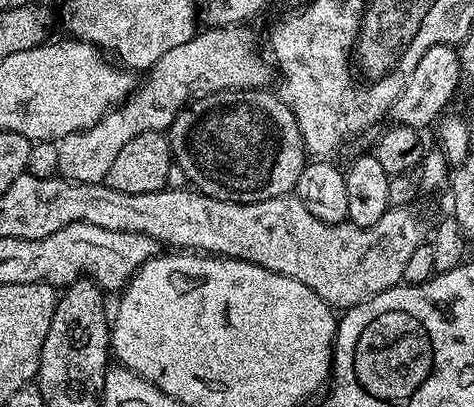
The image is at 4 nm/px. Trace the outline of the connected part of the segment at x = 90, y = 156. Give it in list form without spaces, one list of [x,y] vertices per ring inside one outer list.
[[[244,24],[226,25],[224,27],[205,27],[205,28],[202,28],[200,31],[198,31],[198,33],[196,33],[196,35],[194,35],[194,37],[192,37],[191,39],[187,39],[187,43],[182,43],[182,45],[180,45],[180,47],[175,47],[171,51],[167,51],[167,55],[163,55],[162,57],[160,57],[160,59],[158,59],[157,62],[155,62],[155,64],[153,64],[153,66],[150,67],[150,69],[144,74],[145,82],[143,82],[142,85],[140,82],[140,84],[138,84],[136,86],[136,88],[134,88],[133,92],[130,93],[129,96],[126,97],[125,100],[122,101],[121,104],[117,106],[117,108],[109,110],[109,112],[105,114],[105,117],[103,119],[99,119],[99,123],[95,123],[95,127],[87,127],[83,131],[75,131],[71,135],[67,135],[61,141],[57,142],[57,146],[59,147],[59,167],[57,168],[58,174],[60,174],[60,176],[64,177],[65,180],[67,180],[67,181],[78,181],[79,183],[87,183],[88,185],[100,185],[100,184],[102,184],[102,182],[104,182],[106,180],[106,178],[108,178],[109,172],[111,171],[111,163],[115,163],[115,155],[119,155],[119,151],[123,151],[123,147],[127,147],[127,143],[131,143],[131,139],[135,139],[135,135],[143,135],[144,133],[165,133],[166,130],[168,130],[169,124],[172,123],[174,117],[177,116],[177,112],[179,112],[180,109],[186,108],[186,106],[188,106],[189,102],[197,100],[198,97],[206,97],[207,95],[211,95],[212,93],[222,93],[222,91],[224,91],[224,89],[261,89],[262,87],[268,86],[265,84],[267,84],[269,81],[270,66],[267,64],[267,61],[266,61],[267,66],[265,66],[264,59],[261,58],[259,54],[257,54],[257,37],[256,37],[256,35],[253,34],[251,30],[245,29],[245,28],[249,28],[249,27],[246,27]]]

